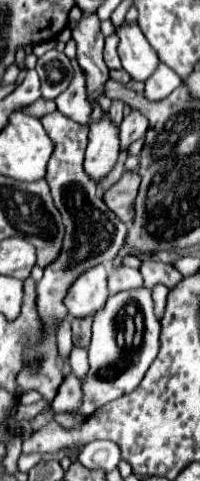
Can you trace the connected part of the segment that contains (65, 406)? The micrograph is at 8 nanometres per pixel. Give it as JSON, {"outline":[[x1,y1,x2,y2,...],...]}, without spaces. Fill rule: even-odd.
{"outline":[[69,373,65,377,65,381,61,383,57,397,53,399,53,411,55,413,71,413,79,409,79,403,83,403,83,389,81,389,81,381]]}

